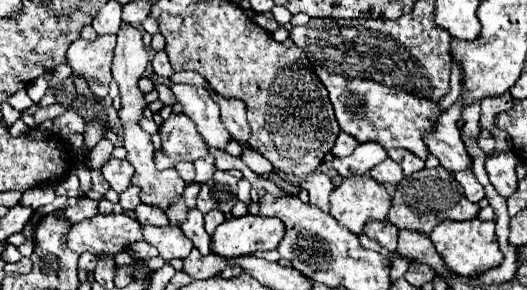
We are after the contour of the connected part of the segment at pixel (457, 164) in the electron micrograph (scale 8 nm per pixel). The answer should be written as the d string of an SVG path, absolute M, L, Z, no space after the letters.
M458 98L436 122L436 128L424 136L424 142L428 144L428 150L440 160L440 164L448 172L458 172L464 168L470 168L470 156L464 148L464 142L460 138L458 120L462 114L462 100Z

